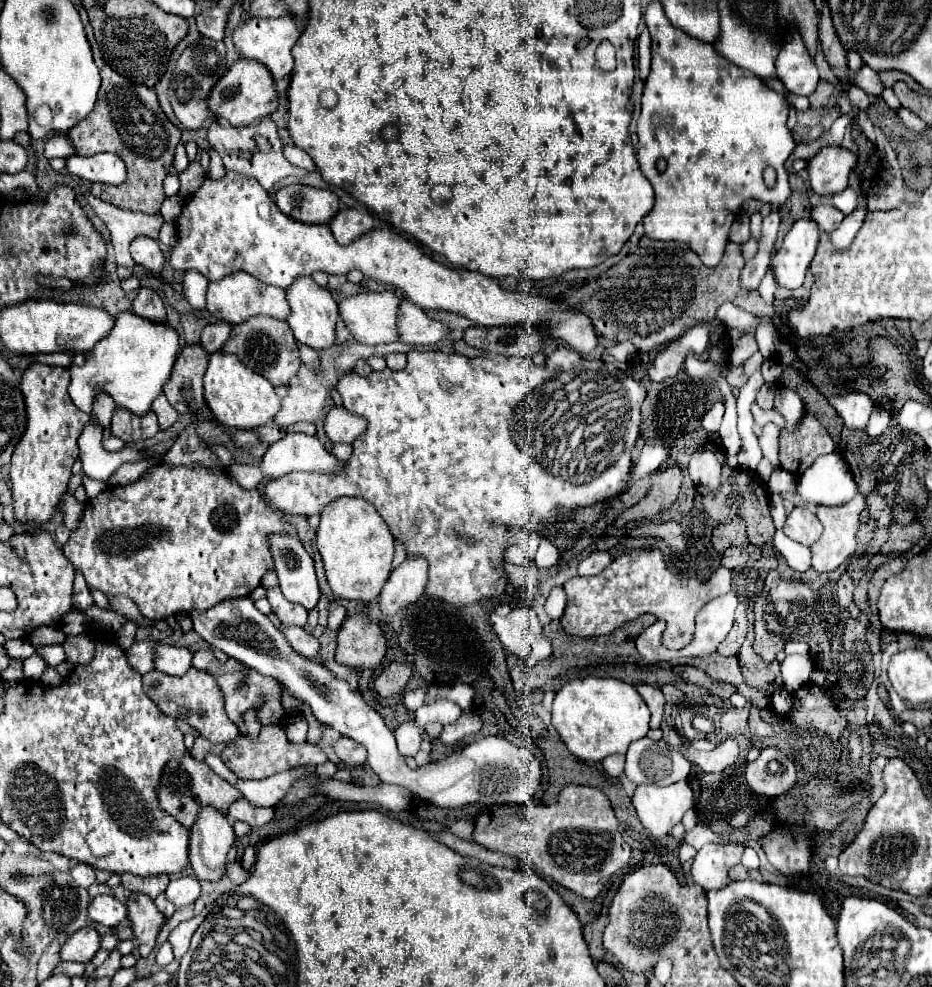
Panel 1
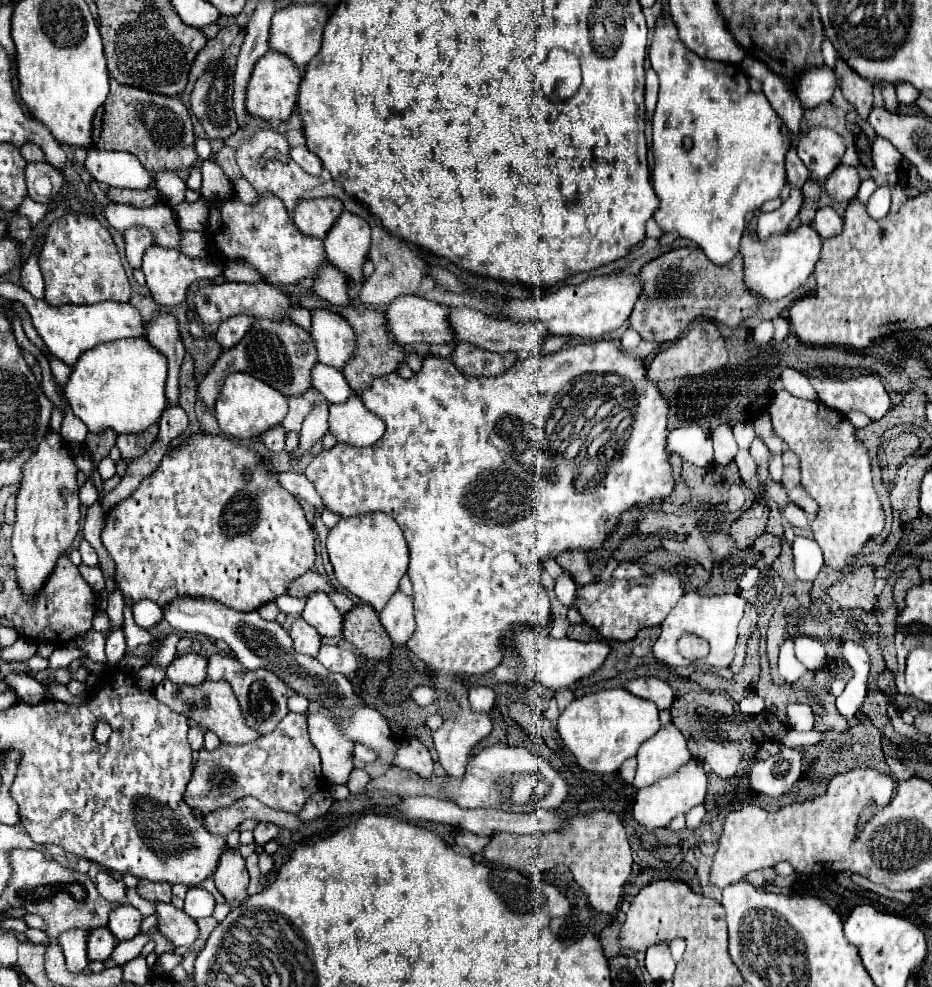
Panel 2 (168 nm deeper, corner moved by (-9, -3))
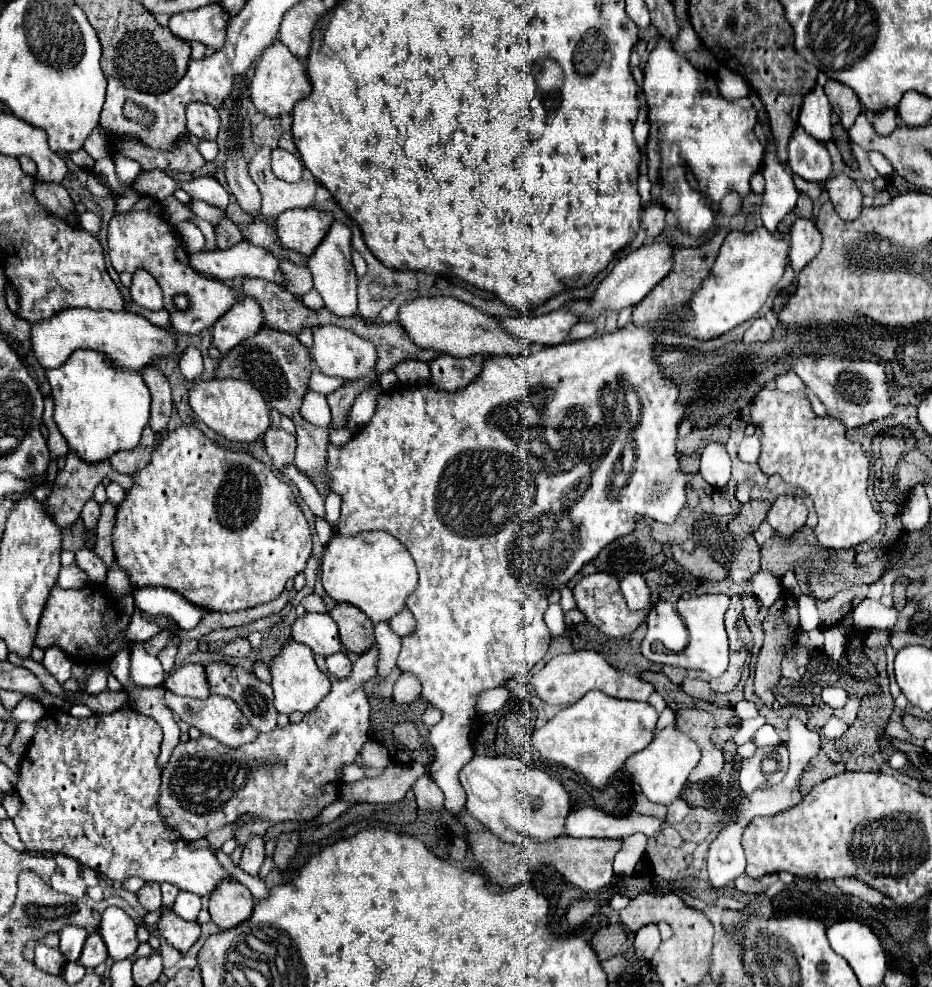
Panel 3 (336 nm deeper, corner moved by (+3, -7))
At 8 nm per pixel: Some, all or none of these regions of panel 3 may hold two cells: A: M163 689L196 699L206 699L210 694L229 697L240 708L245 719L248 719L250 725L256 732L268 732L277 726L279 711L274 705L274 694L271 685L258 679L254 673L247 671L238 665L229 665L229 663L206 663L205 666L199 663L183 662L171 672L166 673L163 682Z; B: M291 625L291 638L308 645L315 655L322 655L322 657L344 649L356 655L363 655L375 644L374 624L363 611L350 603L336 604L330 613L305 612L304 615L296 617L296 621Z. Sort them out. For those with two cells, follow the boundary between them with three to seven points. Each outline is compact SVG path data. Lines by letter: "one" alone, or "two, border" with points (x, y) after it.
A: two, border (205, 666), (205, 677), (211, 693)
B: two, border (329, 613), (329, 616), (336, 623), (338, 637), (343, 649)

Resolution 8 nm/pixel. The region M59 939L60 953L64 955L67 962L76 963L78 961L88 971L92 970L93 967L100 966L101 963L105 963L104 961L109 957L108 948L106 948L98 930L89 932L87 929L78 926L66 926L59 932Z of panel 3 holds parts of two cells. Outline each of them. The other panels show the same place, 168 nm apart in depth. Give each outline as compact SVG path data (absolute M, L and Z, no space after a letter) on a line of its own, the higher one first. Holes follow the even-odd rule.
M66 926L59 932L59 949L67 962L76 963L80 958L89 931L78 926Z
M98 930L89 932L86 942L84 942L78 963L90 971L93 967L105 963L104 961L106 961L108 957L108 948L106 948L102 936L100 936L100 932L98 932Z

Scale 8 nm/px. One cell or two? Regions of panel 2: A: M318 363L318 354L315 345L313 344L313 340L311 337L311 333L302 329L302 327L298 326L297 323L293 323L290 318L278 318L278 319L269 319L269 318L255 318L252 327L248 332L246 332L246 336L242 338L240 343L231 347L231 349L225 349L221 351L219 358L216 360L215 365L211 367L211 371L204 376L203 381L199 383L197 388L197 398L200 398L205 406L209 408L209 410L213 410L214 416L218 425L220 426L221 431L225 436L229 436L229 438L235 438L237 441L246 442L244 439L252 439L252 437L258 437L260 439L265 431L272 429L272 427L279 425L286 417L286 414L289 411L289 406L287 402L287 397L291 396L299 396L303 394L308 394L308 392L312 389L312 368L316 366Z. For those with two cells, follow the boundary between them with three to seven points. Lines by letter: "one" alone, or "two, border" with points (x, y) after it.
A: two, border (286, 397), (248, 372), (235, 371), (223, 379), (213, 402), (213, 409)

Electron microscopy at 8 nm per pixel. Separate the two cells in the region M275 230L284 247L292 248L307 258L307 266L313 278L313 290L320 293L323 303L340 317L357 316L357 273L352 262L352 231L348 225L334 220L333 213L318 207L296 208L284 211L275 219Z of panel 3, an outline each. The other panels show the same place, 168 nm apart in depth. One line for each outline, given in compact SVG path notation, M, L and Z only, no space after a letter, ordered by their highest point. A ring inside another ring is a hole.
M311 207L284 211L274 222L281 245L308 258L327 235L333 221L330 211Z
M335 220L314 253L307 258L307 266L313 278L313 290L318 291L324 305L340 317L357 316L357 273L352 262L352 252L350 227Z

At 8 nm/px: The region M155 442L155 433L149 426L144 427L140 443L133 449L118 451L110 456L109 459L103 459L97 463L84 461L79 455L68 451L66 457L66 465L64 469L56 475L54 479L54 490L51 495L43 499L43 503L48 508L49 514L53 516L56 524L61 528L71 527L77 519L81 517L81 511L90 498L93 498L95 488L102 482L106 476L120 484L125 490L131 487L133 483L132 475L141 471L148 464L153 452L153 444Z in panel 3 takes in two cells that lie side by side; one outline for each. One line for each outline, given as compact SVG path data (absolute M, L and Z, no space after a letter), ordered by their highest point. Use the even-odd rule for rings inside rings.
M149 426L144 427L140 443L133 449L123 450L114 453L109 458L113 470L124 475L132 476L141 471L148 464L153 452L155 433Z
M69 450L65 457L66 465L64 465L64 469L62 469L60 473L56 475L56 479L54 479L54 490L52 490L51 495L43 499L43 503L48 508L49 514L53 516L54 521L56 521L56 524L61 528L70 528L76 520L81 517L81 511L85 503L87 503L90 498L93 498L95 488L106 476L115 483L120 484L125 490L130 488L133 483L132 476L124 475L113 470L109 459L91 463L84 461L79 455L73 453L72 450Z

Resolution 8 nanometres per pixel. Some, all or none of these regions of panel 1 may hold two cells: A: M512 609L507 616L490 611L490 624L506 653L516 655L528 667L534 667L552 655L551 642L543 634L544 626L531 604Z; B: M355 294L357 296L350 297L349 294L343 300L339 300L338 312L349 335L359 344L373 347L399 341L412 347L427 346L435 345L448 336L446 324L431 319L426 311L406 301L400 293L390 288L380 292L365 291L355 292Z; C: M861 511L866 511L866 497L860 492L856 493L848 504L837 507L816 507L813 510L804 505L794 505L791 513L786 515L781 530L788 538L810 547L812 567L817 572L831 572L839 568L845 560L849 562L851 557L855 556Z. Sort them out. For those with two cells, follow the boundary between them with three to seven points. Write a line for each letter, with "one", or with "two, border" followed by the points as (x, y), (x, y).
A: one
B: two, border (404, 299), (396, 311), (395, 326), (398, 340)
C: two, border (815, 510), (815, 515), (822, 523), (823, 529), (810, 547)

